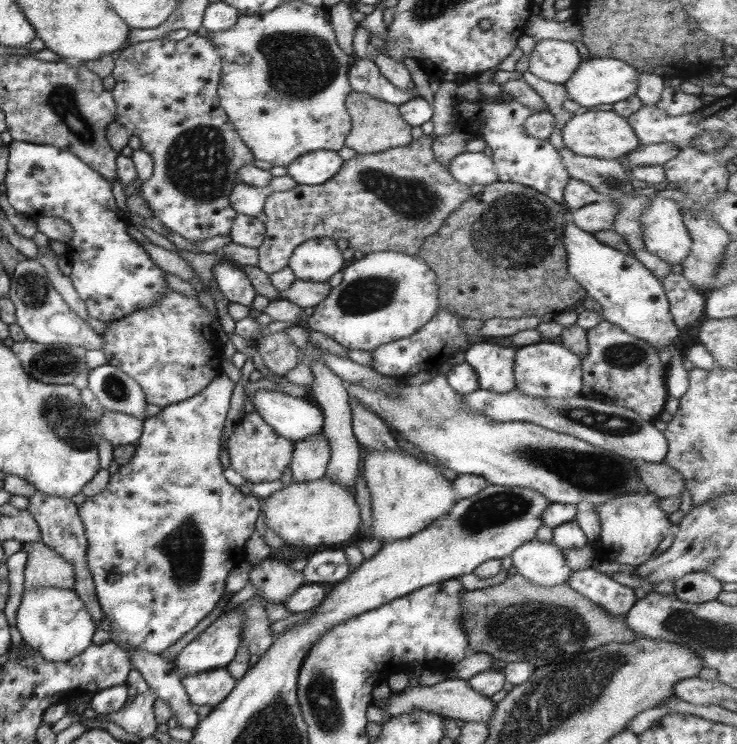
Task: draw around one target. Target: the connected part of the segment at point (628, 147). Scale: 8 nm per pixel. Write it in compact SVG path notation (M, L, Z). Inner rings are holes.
M604 107L576 112L565 123L560 135L564 147L573 154L605 160L624 156L639 144L626 118Z

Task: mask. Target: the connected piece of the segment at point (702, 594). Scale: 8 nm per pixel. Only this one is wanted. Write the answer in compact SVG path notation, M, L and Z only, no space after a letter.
M692 572L674 581L673 594L681 602L709 602L721 592L721 582L706 572Z

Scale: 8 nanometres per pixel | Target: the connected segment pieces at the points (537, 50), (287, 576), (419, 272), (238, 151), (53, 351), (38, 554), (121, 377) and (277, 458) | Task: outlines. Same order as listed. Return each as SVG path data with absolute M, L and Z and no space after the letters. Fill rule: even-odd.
M536 40L528 57L528 71L551 84L563 85L580 63L576 47L562 40Z
M268 557L251 565L247 580L260 600L278 603L283 603L289 595L307 584L301 571L294 570L289 563Z
M375 252L359 256L353 264L341 270L341 283L331 288L329 295L319 305L308 311L305 326L313 332L321 332L352 350L371 352L376 346L415 334L435 313L438 287L434 273L423 260L415 255L399 252Z
M195 32L180 41L159 38L128 44L114 54L114 67L110 74L115 81L110 91L116 104L114 121L137 136L140 149L147 152L152 160L151 176L139 185L139 193L154 219L171 233L192 243L229 234L237 215L228 201L229 193L237 183L236 172L254 160L220 107L217 96L220 70L220 56L211 39Z
M14 342L9 350L23 370L43 384L71 385L77 374L85 371L85 350L65 343L39 344Z
M40 540L20 544L27 554L23 570L22 590L37 590L45 586L74 590L74 568Z
M103 364L89 370L86 387L105 410L145 420L143 410L147 402L141 387L113 366Z
M255 412L244 413L235 425L234 431L227 441L229 467L240 474L248 484L271 482L281 476L281 472L291 460L292 441L279 436Z

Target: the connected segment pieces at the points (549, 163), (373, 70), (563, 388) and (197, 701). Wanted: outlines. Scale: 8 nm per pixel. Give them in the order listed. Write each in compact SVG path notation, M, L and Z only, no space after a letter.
M463 97L451 99L451 112L455 130L482 138L491 149L491 162L496 170L497 181L527 186L539 191L557 204L563 202L563 189L570 179L556 148L547 140L539 140L524 131L524 122L532 110L513 97L485 98L473 102Z
M357 58L349 63L348 81L351 90L370 94L373 98L378 98L396 107L419 96L415 88L408 91L393 86L369 58Z
M552 342L531 343L515 348L513 362L514 386L521 392L540 399L571 398L580 394L582 383L581 362L563 345Z
M220 668L186 674L180 678L180 681L189 701L195 707L217 706L235 686L235 679L229 675L227 669Z

